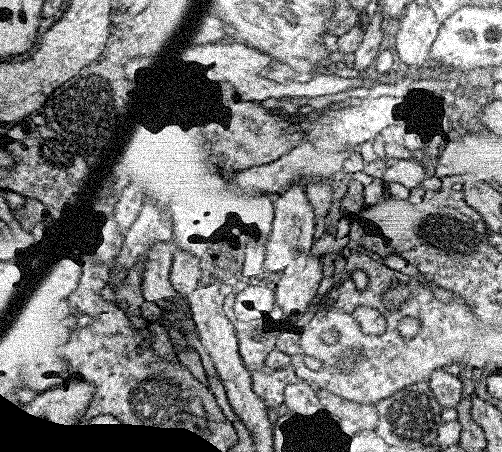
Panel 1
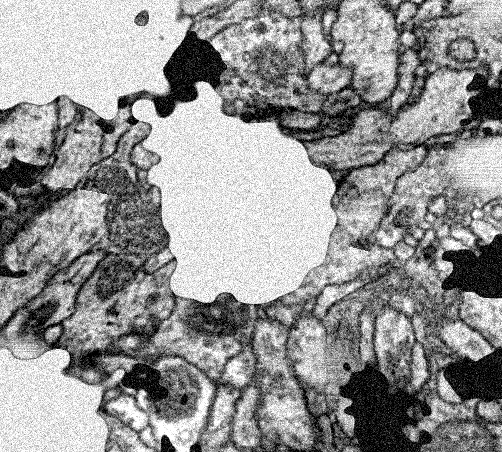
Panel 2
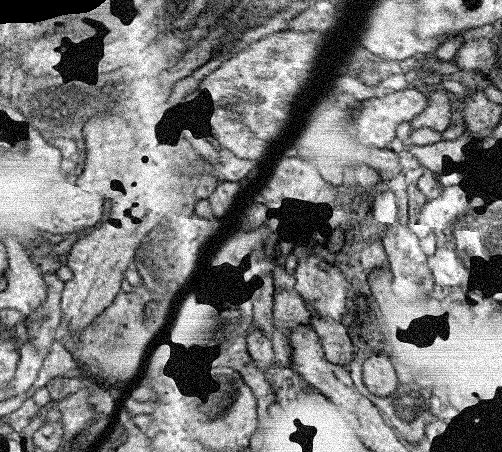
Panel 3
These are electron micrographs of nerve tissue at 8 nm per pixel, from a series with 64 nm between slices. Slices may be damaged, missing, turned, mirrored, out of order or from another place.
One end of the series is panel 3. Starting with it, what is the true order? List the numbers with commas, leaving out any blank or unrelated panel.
3, 1, 2

